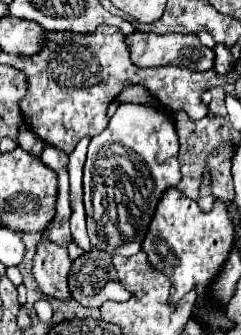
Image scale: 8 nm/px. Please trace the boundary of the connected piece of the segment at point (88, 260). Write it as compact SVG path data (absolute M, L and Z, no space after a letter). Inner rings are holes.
M94 249L72 261L68 275L70 293L72 299L76 299L82 307L100 307L108 299L128 299L128 291L124 291L124 287L116 279L110 257L112 255Z

